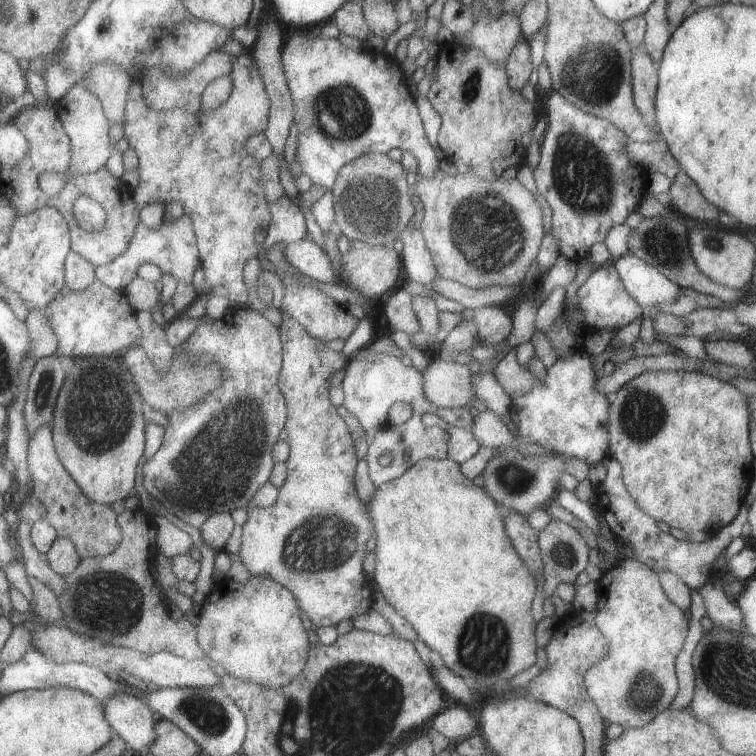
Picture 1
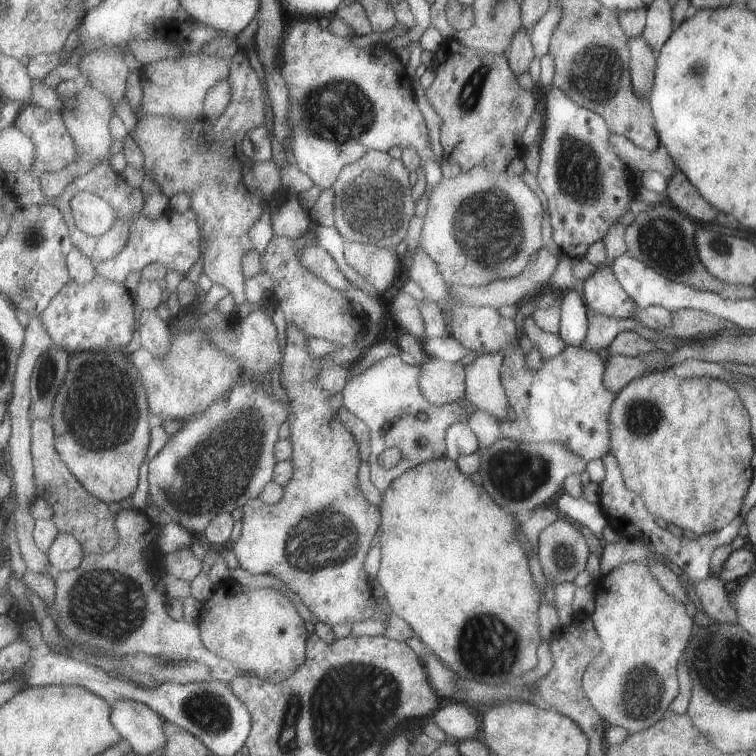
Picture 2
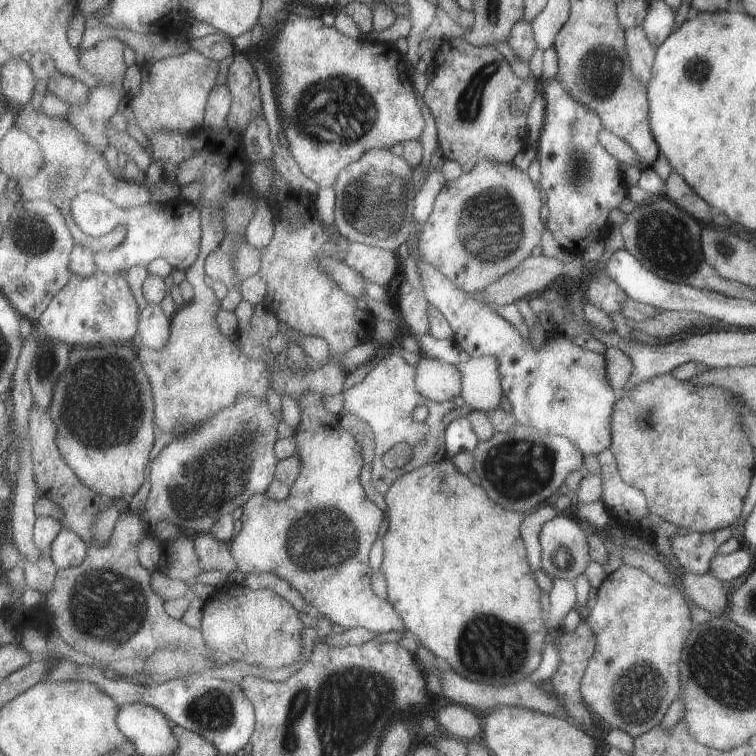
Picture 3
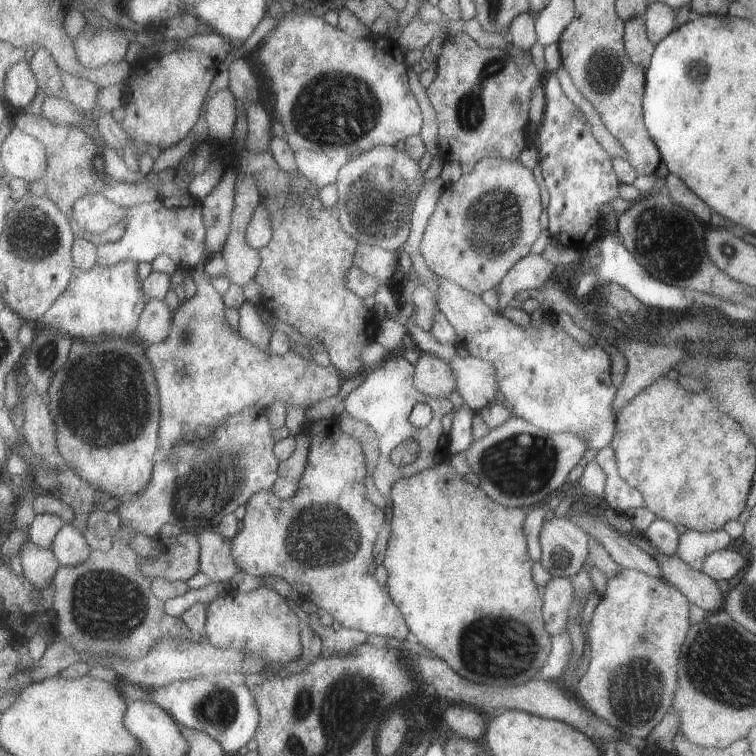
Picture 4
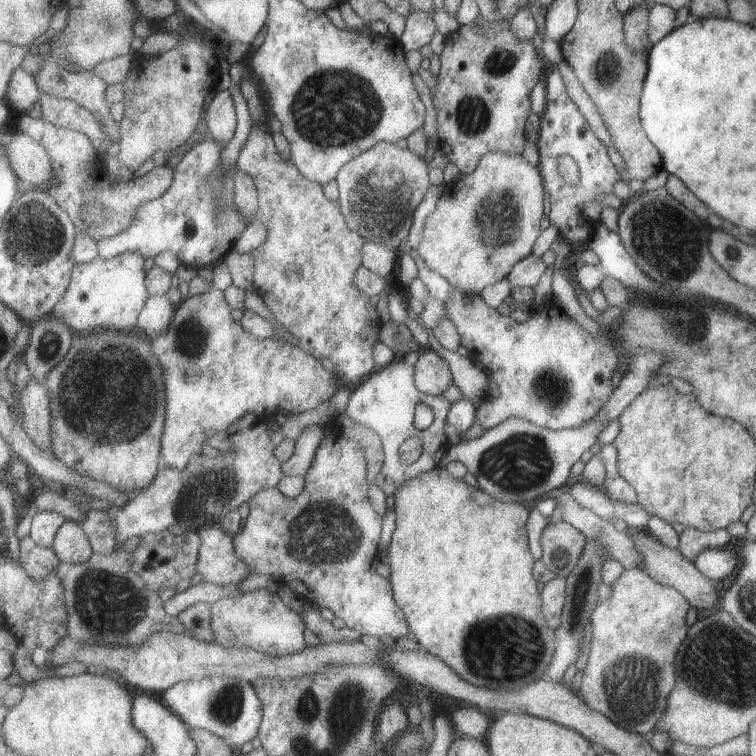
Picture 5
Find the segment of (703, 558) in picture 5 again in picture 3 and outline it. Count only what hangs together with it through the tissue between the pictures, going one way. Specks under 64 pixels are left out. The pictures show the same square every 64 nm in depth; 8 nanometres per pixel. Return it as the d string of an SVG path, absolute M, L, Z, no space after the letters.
M737 548L735 552L727 556L715 556L709 562L709 574L719 578L723 584L729 584L733 578L747 574L747 570L753 568L755 554L747 548Z

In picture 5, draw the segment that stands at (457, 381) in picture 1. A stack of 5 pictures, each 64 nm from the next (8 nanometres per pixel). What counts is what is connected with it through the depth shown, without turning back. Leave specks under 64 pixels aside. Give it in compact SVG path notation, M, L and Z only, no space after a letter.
M423 350L415 370L415 386L423 394L441 396L447 388L455 384L453 370L439 354L439 350Z

